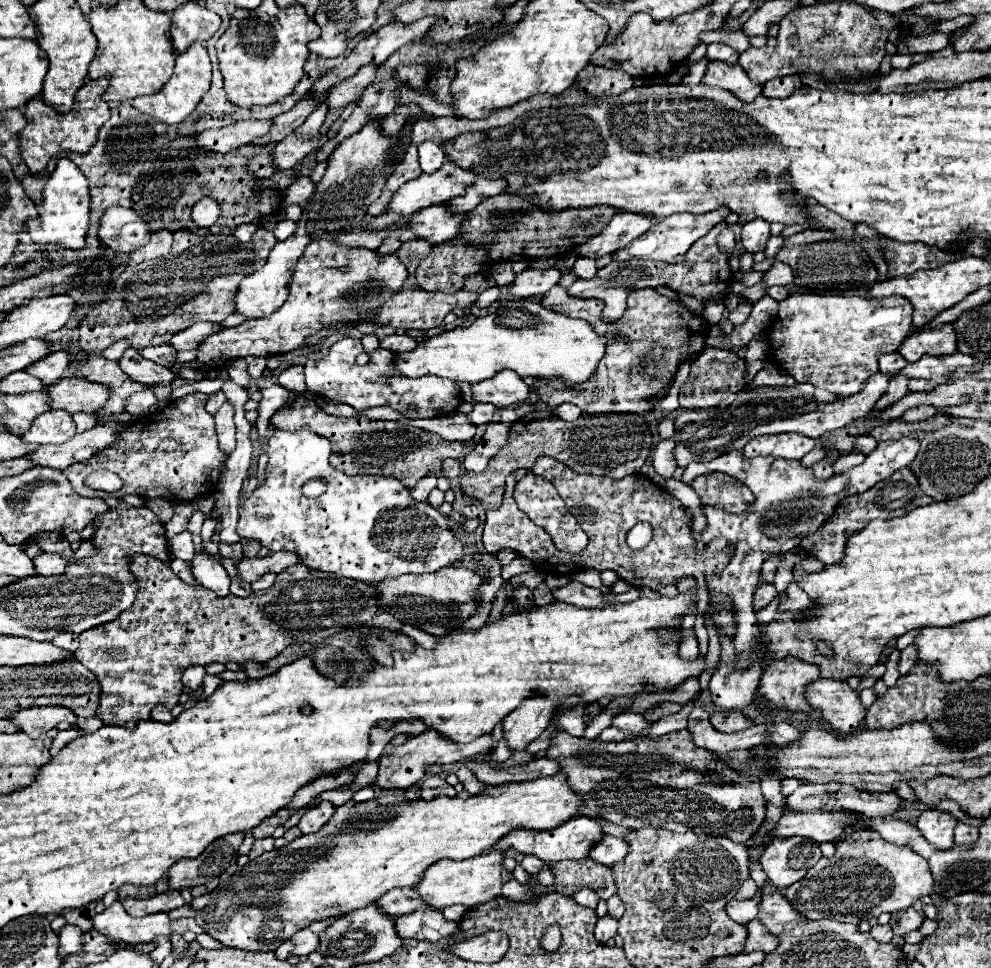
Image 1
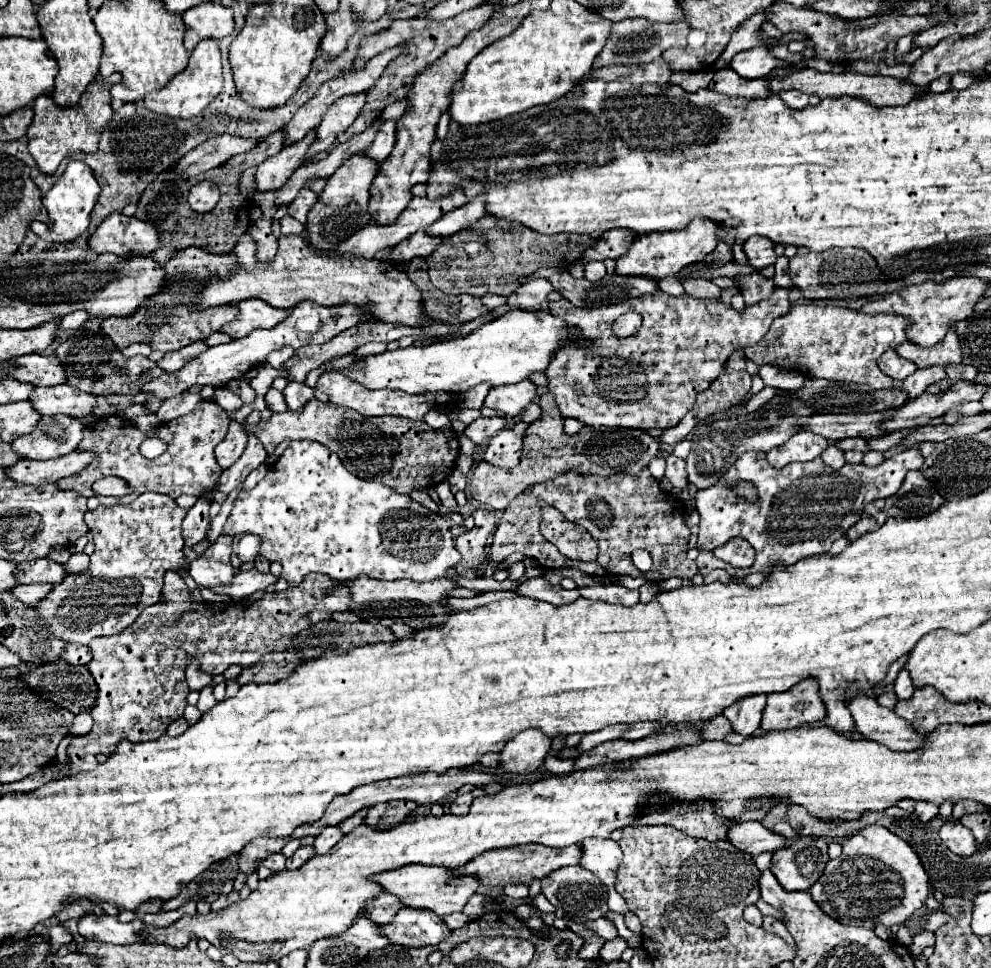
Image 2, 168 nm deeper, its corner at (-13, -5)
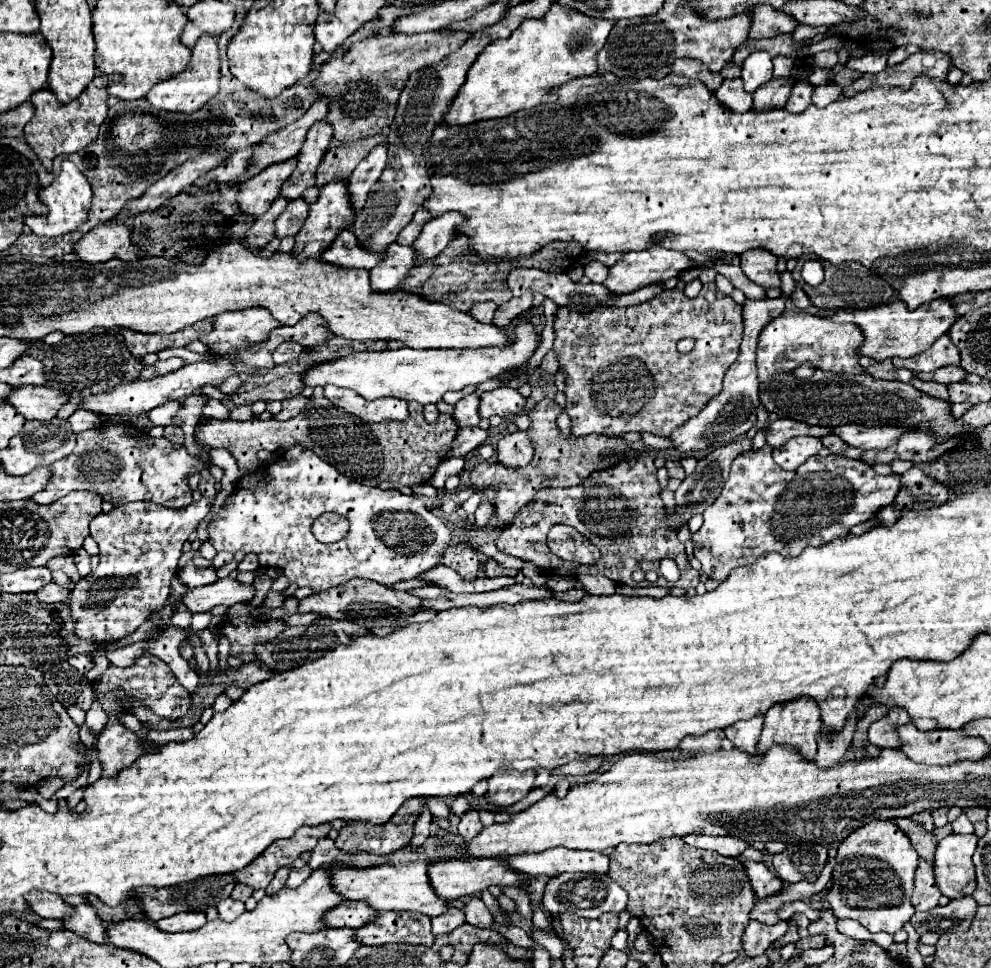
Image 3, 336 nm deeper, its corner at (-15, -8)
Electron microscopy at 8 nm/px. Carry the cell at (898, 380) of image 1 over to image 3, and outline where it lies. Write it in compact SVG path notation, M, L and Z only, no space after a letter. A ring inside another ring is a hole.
M944 366L944 368L938 368L938 370L928 372L928 374L918 374L918 378L920 380L934 380L940 384L950 384L950 382L964 382L966 372L960 366Z

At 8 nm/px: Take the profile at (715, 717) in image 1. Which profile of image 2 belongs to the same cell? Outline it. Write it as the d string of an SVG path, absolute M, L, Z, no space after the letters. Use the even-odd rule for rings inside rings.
M718 715L710 721L706 721L702 725L702 731L704 731L704 739L706 741L722 741L726 739L730 733L734 733L734 729L730 729L730 721L726 721L724 715Z

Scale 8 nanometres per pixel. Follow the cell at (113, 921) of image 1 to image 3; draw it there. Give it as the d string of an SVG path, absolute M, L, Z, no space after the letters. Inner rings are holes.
M80 904L80 906L74 906L74 912L72 916L68 916L68 920L62 922L66 930L78 934L80 938L86 938L90 942L96 942L96 944L106 944L108 938L106 938L106 922L102 922L94 908L90 904Z

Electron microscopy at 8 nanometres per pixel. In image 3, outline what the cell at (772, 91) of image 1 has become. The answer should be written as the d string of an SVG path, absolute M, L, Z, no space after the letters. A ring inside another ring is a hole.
M796 80L790 92L790 98L786 102L788 112L804 112L810 106L810 96L812 96L814 86L808 80Z

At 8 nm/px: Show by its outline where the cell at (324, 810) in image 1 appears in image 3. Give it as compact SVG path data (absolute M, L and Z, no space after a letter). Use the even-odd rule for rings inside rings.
M322 838L322 840L318 840L316 848L312 850L312 856L310 856L310 860L308 860L308 866L310 866L312 870L318 870L318 868L322 868L322 866L326 866L326 864L336 862L336 860L340 858L340 854L342 854L342 852L334 846L334 840Z

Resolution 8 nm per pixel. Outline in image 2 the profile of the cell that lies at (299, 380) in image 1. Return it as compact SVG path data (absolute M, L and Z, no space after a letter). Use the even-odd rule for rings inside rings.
M290 381L288 387L284 389L284 397L286 397L286 405L288 405L288 409L298 409L298 407L302 407L308 399L314 397L314 389L308 387L306 383Z

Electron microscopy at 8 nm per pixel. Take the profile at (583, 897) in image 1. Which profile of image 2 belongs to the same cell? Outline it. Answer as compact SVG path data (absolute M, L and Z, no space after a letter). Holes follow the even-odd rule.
M580 865L556 869L542 879L542 893L554 907L586 919L600 919L608 913L606 891L594 873Z

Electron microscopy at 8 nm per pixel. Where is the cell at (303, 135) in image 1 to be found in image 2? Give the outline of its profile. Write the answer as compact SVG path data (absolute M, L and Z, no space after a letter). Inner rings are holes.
M312 129L302 141L296 141L294 145L284 147L278 155L258 165L258 171L256 171L258 189L260 191L280 189L290 179L290 175L306 161L306 153L314 143L314 137L316 137L316 129Z

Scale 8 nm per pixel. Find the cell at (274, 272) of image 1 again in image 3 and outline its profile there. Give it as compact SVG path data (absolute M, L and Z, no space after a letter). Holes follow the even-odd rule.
M266 308L222 312L212 318L212 332L200 336L200 342L206 344L212 354L228 356L234 350L244 350L268 340L270 330L278 326Z

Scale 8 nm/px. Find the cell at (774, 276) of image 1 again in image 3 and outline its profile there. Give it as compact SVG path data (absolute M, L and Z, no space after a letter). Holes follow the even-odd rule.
M704 284L696 298L688 298L674 288L630 308L596 308L590 314L560 308L554 322L554 352L558 354L560 370L566 372L572 434L622 436L626 432L650 432L656 436L670 436L672 430L696 416L696 412L700 412L700 408L720 392L726 370L738 358L742 326L742 306L730 296L724 296L716 284ZM684 336L696 340L690 354L680 354L676 350L676 342Z

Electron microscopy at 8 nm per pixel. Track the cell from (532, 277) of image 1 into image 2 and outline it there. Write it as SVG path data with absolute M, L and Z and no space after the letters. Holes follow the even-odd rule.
M530 279L524 285L520 285L510 297L508 305L510 307L520 307L520 309L536 309L548 293L552 293L554 287L546 279Z

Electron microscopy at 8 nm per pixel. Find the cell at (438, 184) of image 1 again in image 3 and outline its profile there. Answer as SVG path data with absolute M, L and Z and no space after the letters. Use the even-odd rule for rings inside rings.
M352 230L340 232L340 236L320 256L320 260L328 262L328 264L336 264L340 268L358 268L358 270L360 268L372 270L382 258L384 258L384 254L374 254L374 252L362 248L358 244L358 240L354 238Z

